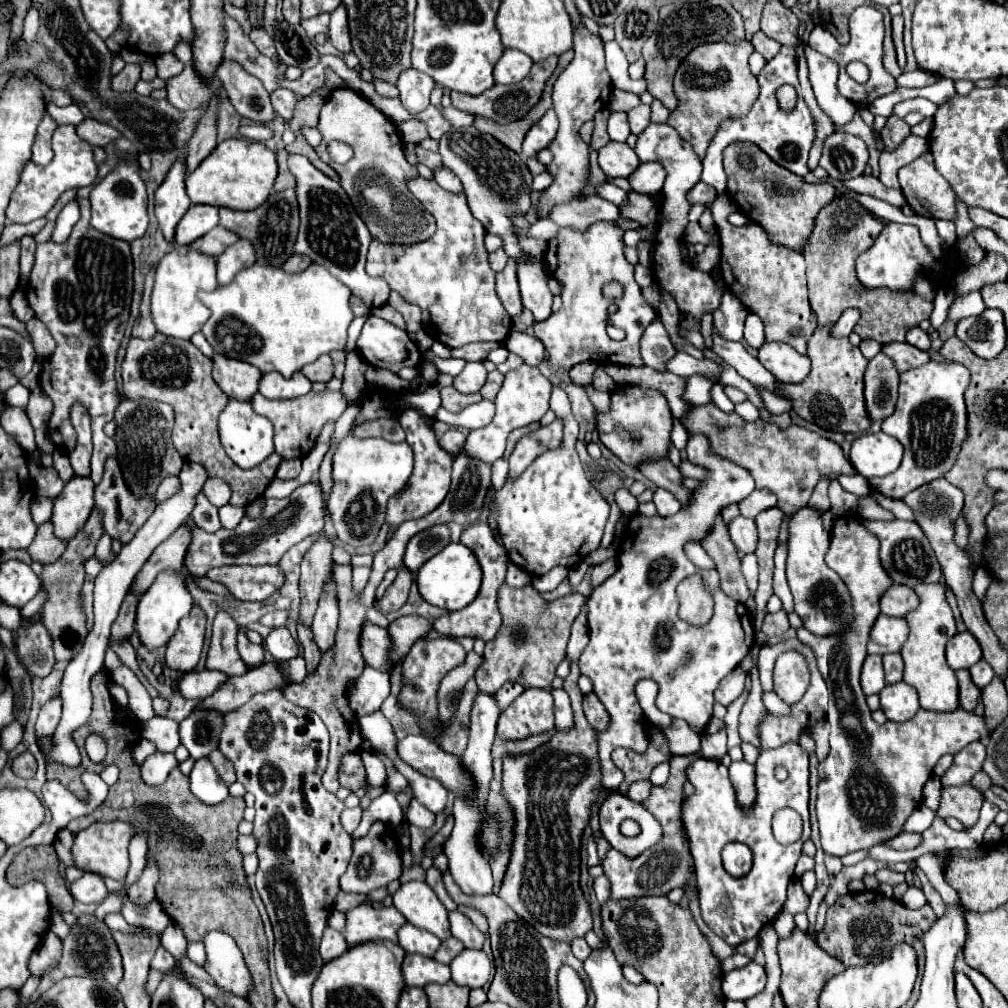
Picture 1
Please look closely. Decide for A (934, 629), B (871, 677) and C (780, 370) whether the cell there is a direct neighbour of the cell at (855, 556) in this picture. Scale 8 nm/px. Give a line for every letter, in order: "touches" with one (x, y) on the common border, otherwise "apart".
A: touches (939, 711)
B: touches (860, 676)
C: apart

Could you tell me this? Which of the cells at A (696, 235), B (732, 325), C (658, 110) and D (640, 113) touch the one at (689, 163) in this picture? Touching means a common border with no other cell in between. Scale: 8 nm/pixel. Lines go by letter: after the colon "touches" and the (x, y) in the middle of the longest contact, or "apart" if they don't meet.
A: touches (684, 230)
B: touches (719, 302)
C: touches (658, 122)
D: touches (644, 130)

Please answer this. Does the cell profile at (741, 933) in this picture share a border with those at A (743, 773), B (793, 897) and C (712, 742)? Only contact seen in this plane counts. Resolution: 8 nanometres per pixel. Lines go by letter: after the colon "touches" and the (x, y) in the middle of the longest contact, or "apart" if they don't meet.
A: touches (736, 794)
B: touches (786, 893)
C: touches (710, 758)

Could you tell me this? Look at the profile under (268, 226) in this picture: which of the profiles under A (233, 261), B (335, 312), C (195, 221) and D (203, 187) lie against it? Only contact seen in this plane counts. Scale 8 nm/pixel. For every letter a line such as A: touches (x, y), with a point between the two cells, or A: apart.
A: touches (252, 245)
B: touches (268, 264)
C: touches (218, 215)
D: touches (247, 210)

